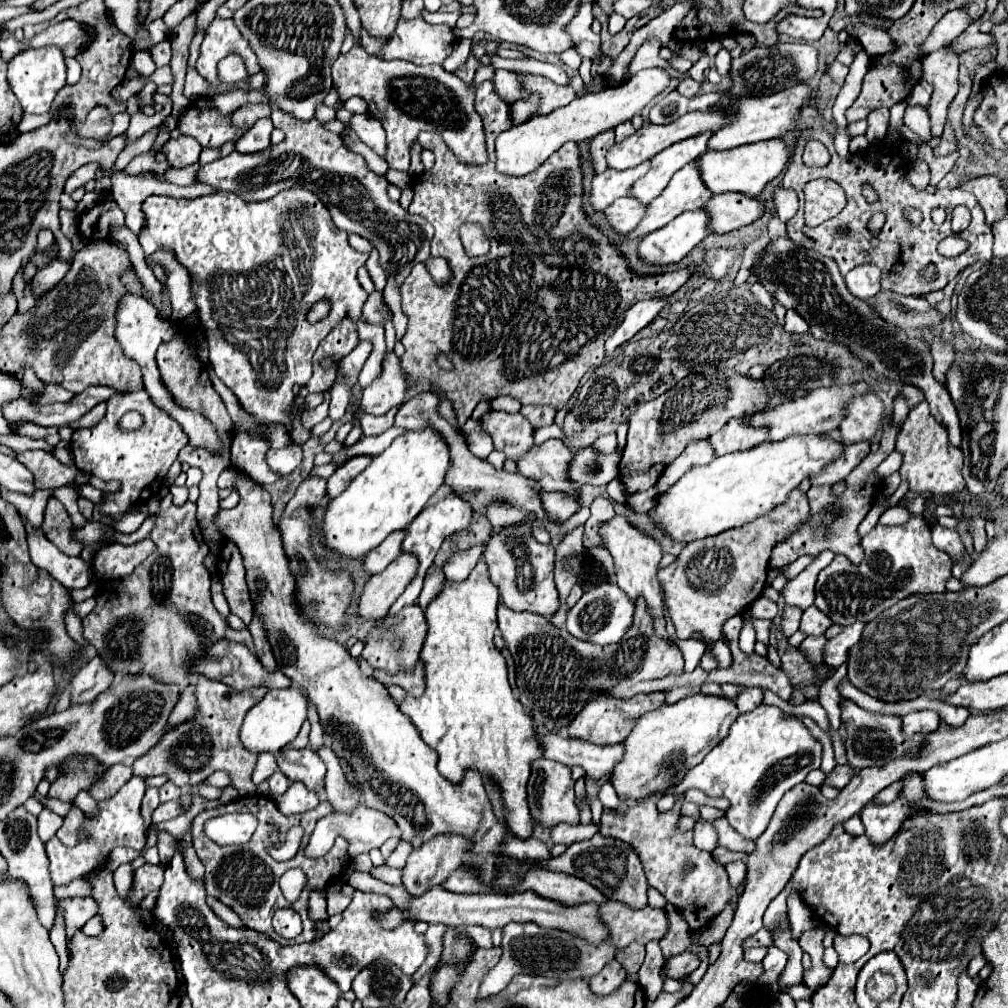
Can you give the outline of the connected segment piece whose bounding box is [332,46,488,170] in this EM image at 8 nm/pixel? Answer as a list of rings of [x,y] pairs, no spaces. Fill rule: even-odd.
[[[354,46],[348,54],[340,54],[332,64],[332,78],[342,100],[360,96],[370,102],[370,112],[380,114],[386,130],[388,152],[386,162],[390,168],[408,170],[410,150],[418,134],[432,130],[440,134],[446,146],[464,164],[486,164],[486,134],[480,114],[474,108],[474,88],[478,82],[466,84],[456,74],[446,72],[442,66],[416,66],[404,60],[380,60],[370,56],[362,46]]]

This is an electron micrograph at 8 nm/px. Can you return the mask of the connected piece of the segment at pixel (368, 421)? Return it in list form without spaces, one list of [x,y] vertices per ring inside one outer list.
[[[356,404],[356,412],[354,412],[354,414],[356,414],[358,420],[360,420],[360,426],[362,426],[364,436],[378,436],[378,434],[386,432],[386,430],[392,426],[396,408],[390,410],[390,412],[386,412],[386,414],[380,416],[380,418],[374,418],[374,416],[370,416],[370,414],[362,414],[360,408],[358,408],[358,404]]]

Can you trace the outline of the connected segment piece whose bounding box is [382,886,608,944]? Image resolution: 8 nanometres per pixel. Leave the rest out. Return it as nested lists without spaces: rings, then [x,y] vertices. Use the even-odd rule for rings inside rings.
[[[442,886],[432,888],[432,892],[426,892],[422,898],[414,898],[406,910],[400,910],[394,906],[388,914],[382,916],[382,926],[386,930],[394,928],[402,920],[424,920],[428,924],[442,922],[446,926],[470,926],[478,924],[488,930],[504,928],[508,922],[536,922],[544,928],[560,928],[574,932],[582,938],[586,938],[592,944],[598,944],[606,938],[608,928],[598,918],[598,906],[596,904],[580,904],[580,906],[560,906],[560,902],[552,902],[548,898],[540,898],[536,892],[514,892],[514,894],[498,894],[498,892],[480,892],[480,894],[456,894],[448,892]]]

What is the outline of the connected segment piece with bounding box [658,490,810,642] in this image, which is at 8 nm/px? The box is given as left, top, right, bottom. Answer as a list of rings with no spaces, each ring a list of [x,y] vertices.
[[[794,490],[788,496],[788,502],[776,506],[776,510],[760,516],[756,522],[750,522],[740,530],[728,530],[728,534],[716,534],[686,544],[674,564],[658,570],[658,580],[666,590],[668,612],[676,636],[686,640],[694,632],[702,632],[708,642],[716,642],[722,636],[724,620],[740,614],[762,594],[774,544],[792,536],[808,518],[810,506],[806,496],[802,496],[800,490]]]

